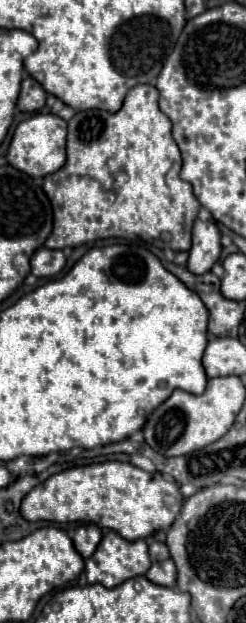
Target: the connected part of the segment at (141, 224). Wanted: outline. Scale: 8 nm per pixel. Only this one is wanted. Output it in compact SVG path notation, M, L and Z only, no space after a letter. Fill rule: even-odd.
M136 85L134 89L128 91L126 101L122 105L122 109L118 113L110 113L110 111L100 111L100 109L92 109L92 111L80 111L76 113L70 121L68 121L68 145L66 145L66 153L68 153L68 161L66 165L48 175L44 179L44 191L54 207L54 229L50 233L50 239L46 239L46 247L48 249L64 249L64 247L76 247L82 243L94 242L97 239L142 239L148 241L160 249L170 247L172 251L188 251L190 249L190 233L192 233L192 225L194 219L198 217L200 211L200 203L192 193L190 183L180 179L180 169L182 169L182 157L180 157L180 149L172 137L172 123L170 119L158 109L158 89L154 85Z

